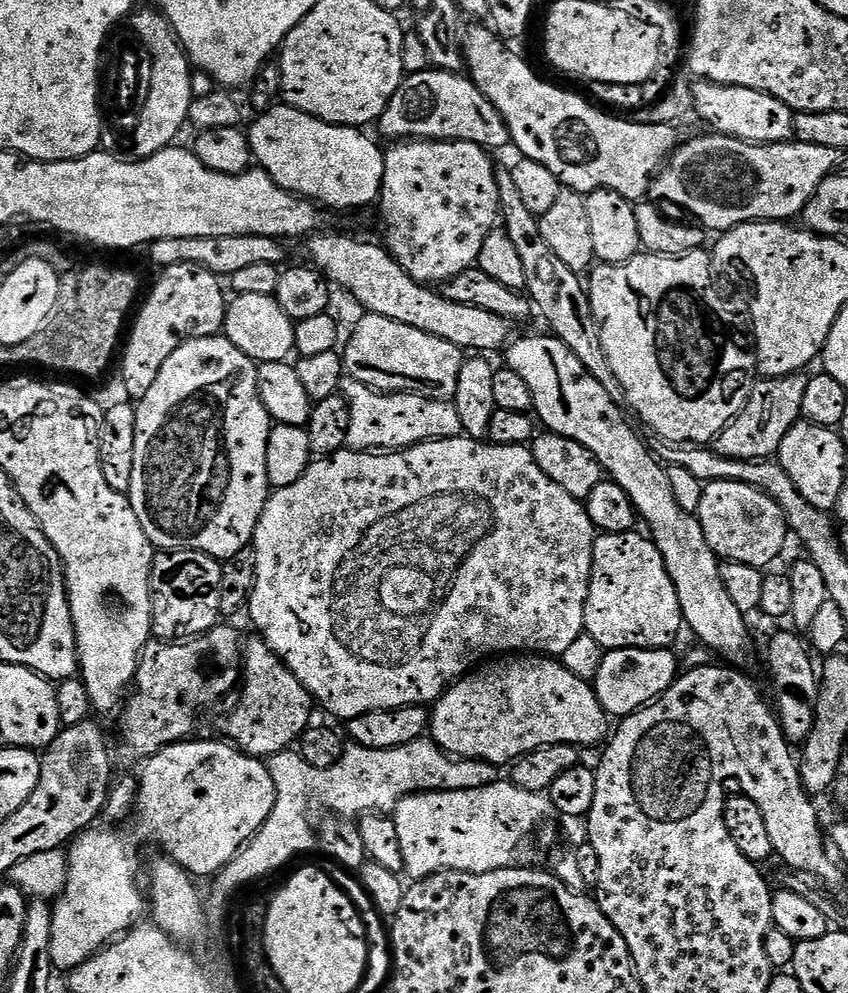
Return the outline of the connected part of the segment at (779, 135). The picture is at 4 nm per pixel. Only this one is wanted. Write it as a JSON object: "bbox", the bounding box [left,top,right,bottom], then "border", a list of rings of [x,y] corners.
{"bbox":[692,80,794,144],"border":[[[696,80],[692,85],[694,94],[694,112],[709,125],[709,129],[723,132],[725,136],[733,136],[739,140],[748,140],[751,144],[783,144],[794,136],[794,112],[778,98],[766,94],[762,90],[750,90],[746,86],[726,86],[715,84],[709,80]]]}

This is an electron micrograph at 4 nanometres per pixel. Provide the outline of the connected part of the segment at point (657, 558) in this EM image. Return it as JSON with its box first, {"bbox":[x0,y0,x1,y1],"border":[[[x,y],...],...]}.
{"bbox":[584,531,685,650],"border":[[[639,531],[623,532],[622,534],[610,534],[609,532],[597,535],[594,546],[594,558],[592,559],[592,577],[588,587],[588,597],[586,598],[586,614],[584,615],[584,632],[594,638],[601,648],[611,650],[614,648],[668,648],[671,640],[679,634],[680,628],[685,627],[684,615],[678,602],[678,594],[670,574],[666,570],[666,562],[658,550],[658,546],[647,535],[639,536]]]}

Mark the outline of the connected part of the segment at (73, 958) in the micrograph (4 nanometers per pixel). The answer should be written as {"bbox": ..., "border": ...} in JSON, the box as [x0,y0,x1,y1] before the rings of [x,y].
{"bbox":[50,738,276,974],"border":[[[189,738],[181,740],[178,744],[171,744],[168,748],[163,748],[157,756],[147,757],[144,773],[138,776],[138,787],[136,789],[136,802],[134,805],[134,817],[136,816],[136,825],[133,828],[120,828],[124,826],[108,826],[112,828],[93,827],[91,830],[85,830],[71,841],[68,853],[68,881],[64,884],[64,891],[59,893],[58,899],[55,901],[52,910],[52,937],[50,938],[50,954],[52,955],[52,967],[64,971],[64,974],[71,973],[72,969],[82,966],[91,956],[108,947],[117,938],[129,933],[133,928],[141,923],[140,920],[146,916],[146,896],[142,891],[142,884],[136,881],[136,863],[140,860],[140,840],[157,840],[165,857],[173,860],[178,866],[182,866],[193,877],[212,876],[224,871],[224,867],[230,863],[245,844],[251,840],[253,834],[266,822],[266,818],[270,818],[270,814],[276,805],[276,787],[274,786],[274,778],[270,778],[268,773],[268,765],[263,759],[249,756],[247,752],[240,751],[235,744],[227,739],[220,740],[196,740],[197,738]]]}

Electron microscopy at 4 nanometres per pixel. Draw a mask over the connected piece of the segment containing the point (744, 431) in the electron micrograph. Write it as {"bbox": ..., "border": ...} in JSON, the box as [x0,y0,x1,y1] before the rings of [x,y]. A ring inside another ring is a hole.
{"bbox":[714,372,808,460],"border":[[[794,372],[790,376],[757,379],[746,406],[721,430],[714,441],[714,451],[727,460],[766,460],[775,457],[782,438],[802,419],[802,398],[806,395],[808,376]]]}

